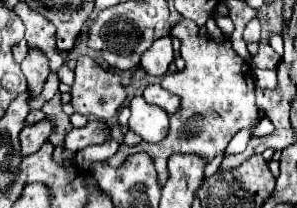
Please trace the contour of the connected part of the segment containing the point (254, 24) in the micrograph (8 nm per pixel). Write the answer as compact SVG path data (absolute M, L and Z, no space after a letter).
M252 19L246 29L244 29L244 41L252 43L252 41L260 41L260 21Z

